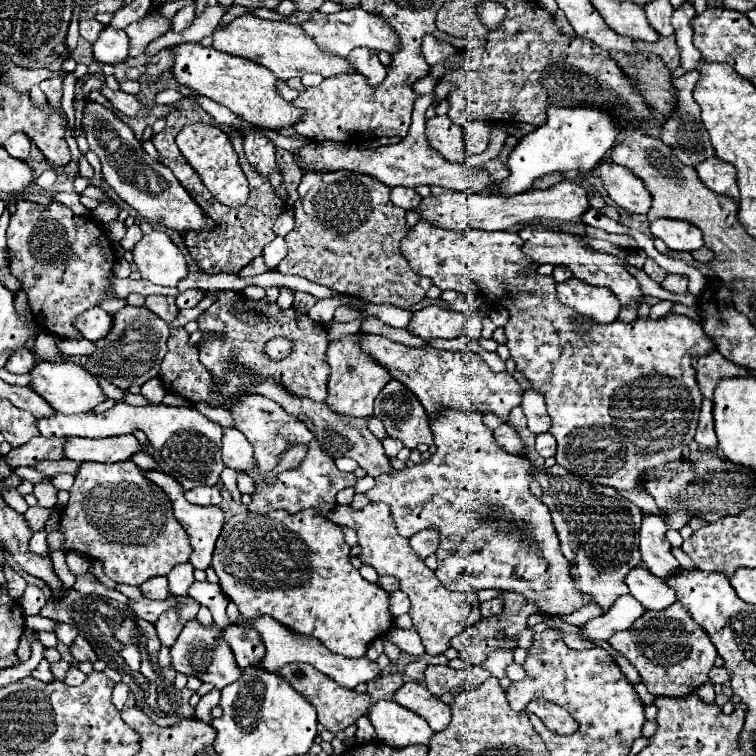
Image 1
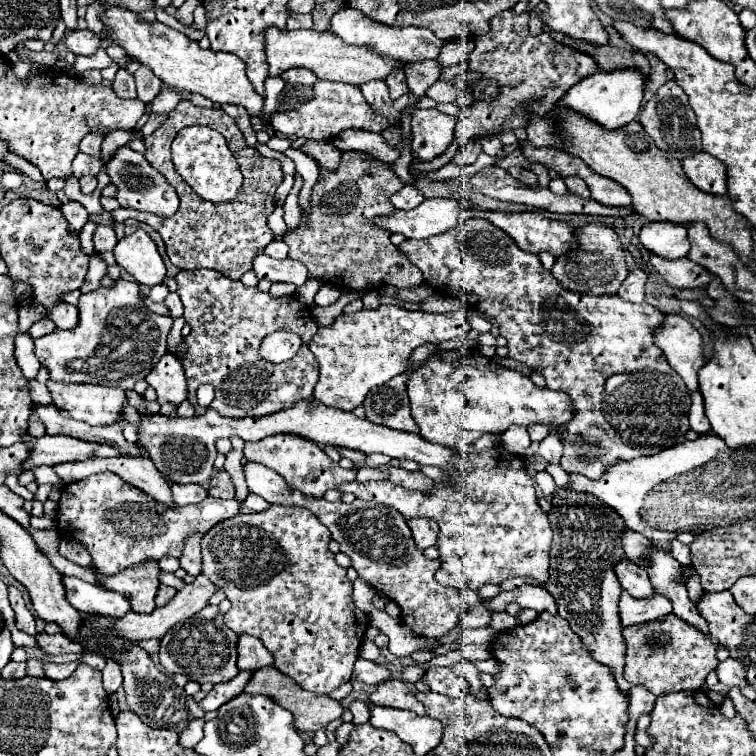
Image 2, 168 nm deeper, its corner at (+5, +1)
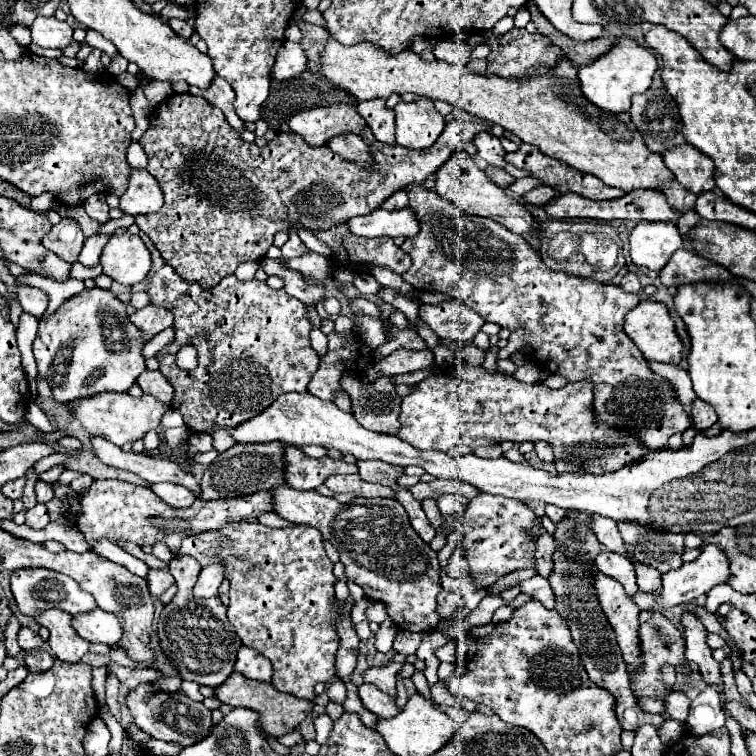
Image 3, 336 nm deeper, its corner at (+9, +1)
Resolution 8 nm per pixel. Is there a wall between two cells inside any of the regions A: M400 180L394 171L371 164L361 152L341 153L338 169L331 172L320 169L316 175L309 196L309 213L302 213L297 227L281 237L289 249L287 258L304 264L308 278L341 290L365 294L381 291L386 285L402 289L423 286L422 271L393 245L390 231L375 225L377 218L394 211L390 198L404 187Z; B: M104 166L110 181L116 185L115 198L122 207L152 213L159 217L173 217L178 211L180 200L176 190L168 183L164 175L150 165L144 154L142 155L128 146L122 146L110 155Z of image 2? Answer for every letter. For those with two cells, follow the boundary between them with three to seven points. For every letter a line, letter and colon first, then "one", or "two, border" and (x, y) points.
A: one
B: one

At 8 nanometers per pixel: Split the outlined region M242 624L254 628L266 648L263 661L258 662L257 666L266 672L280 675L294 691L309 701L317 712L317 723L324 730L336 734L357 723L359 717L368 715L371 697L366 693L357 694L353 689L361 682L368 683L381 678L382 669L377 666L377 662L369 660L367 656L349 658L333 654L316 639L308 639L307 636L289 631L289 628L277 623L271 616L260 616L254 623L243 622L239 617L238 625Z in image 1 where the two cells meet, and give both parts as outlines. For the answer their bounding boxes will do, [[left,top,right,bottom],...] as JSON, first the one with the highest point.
[[238,616,382,689],[277,663,371,734]]

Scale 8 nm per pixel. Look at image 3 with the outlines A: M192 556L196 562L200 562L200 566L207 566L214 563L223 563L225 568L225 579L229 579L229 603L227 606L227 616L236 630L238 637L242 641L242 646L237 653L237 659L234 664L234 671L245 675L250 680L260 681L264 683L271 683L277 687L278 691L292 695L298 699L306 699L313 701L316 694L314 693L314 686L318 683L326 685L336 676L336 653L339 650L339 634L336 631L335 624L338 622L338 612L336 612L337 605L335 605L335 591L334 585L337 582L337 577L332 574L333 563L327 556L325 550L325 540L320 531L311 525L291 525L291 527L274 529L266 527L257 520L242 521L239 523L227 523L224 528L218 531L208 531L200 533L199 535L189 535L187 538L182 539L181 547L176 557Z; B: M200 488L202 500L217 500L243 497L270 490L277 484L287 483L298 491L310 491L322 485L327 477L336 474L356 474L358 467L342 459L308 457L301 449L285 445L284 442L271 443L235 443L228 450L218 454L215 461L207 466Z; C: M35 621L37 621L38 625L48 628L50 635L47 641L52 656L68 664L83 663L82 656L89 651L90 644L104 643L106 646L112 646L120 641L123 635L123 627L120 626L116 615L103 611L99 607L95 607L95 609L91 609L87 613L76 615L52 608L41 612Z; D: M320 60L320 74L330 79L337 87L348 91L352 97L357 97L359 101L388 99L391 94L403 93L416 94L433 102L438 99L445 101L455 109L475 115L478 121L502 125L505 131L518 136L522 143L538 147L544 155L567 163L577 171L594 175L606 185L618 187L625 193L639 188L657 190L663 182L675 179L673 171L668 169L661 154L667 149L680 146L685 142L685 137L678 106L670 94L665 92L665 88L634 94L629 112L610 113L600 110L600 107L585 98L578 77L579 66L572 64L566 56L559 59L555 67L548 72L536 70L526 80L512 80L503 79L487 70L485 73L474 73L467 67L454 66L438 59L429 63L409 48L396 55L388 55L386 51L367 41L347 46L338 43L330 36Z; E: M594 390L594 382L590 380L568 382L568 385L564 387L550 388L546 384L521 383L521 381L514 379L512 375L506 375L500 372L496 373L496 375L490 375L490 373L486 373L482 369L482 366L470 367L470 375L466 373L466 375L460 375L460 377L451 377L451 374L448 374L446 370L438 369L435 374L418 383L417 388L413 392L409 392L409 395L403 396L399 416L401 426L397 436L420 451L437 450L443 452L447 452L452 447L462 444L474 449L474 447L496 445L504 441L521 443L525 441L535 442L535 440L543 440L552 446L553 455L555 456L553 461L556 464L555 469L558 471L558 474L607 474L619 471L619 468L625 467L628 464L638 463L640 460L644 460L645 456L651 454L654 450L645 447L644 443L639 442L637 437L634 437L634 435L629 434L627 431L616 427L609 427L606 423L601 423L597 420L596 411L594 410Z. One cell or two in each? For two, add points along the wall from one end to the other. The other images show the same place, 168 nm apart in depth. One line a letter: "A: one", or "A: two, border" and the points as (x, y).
A: two, border (242, 646), (253, 648), (269, 661), (272, 670), (271, 682)
B: two, border (285, 445), (283, 447), (283, 460), (284, 477), (287, 482)
C: two, border (71, 615), (70, 623), (73, 630), (90, 643)
D: two, border (629, 111), (631, 122), (641, 135), (644, 144), (653, 152), (660, 154)
E: one

